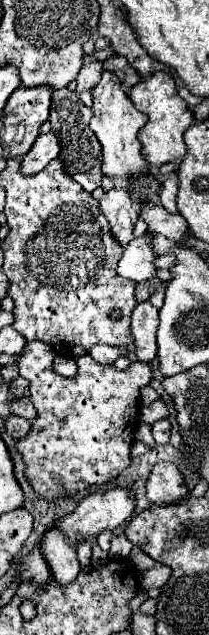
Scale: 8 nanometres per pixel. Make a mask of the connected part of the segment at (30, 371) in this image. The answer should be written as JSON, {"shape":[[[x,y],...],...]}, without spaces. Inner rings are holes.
{"shape":[[[39,340],[28,342],[23,356],[19,360],[21,376],[31,382],[31,402],[37,408],[39,416],[33,420],[29,438],[17,442],[17,448],[25,460],[27,480],[35,492],[55,502],[61,494],[75,494],[87,490],[89,486],[103,486],[109,480],[117,478],[131,464],[131,444],[133,434],[139,424],[139,390],[149,386],[153,380],[153,370],[147,362],[131,362],[127,370],[117,370],[113,364],[99,364],[89,354],[77,358],[79,374],[75,378],[63,378],[53,372],[56,350]]]}

